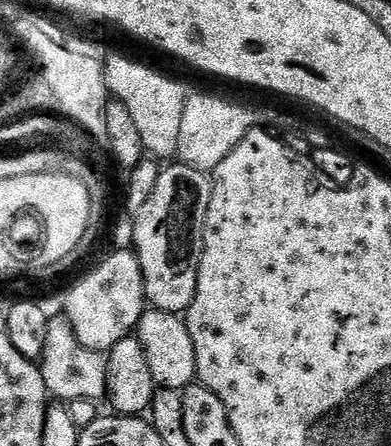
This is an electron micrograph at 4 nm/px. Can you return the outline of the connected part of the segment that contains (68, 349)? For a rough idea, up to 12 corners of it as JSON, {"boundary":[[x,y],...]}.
{"boundary":[[52,317],[40,374],[57,402],[109,392],[108,358]]}

